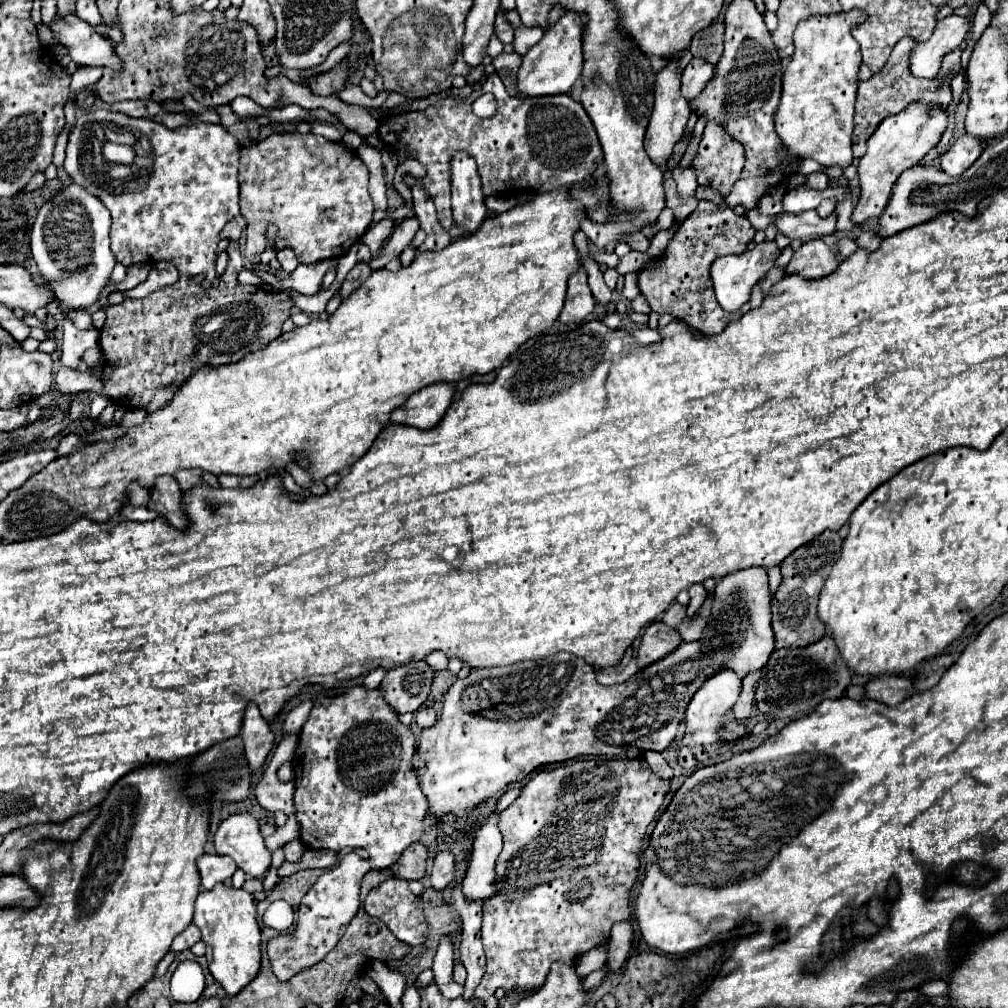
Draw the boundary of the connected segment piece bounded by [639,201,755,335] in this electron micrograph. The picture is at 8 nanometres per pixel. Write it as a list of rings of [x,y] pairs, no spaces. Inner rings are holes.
[[[701,201],[697,209],[685,221],[681,221],[661,259],[653,267],[645,267],[639,271],[639,289],[649,301],[651,309],[659,315],[669,313],[705,335],[717,335],[731,319],[729,313],[723,311],[715,299],[709,267],[721,255],[745,253],[747,245],[753,241],[753,235],[755,229],[751,227],[751,223],[745,217],[735,215],[733,209],[725,203],[713,205]],[[679,285],[685,289],[679,289]]]

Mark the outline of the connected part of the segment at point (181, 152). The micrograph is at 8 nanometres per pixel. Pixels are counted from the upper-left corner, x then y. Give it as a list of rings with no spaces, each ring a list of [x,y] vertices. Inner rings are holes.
[[[91,109],[75,121],[69,133],[65,171],[75,183],[83,185],[91,195],[99,197],[111,211],[111,251],[117,263],[131,267],[135,263],[155,263],[163,259],[171,261],[179,273],[205,273],[207,281],[211,281],[215,279],[215,249],[221,241],[219,233],[235,215],[239,215],[239,151],[241,147],[237,139],[221,125],[199,123],[195,127],[179,127],[171,131],[151,119],[133,119],[109,109]],[[105,141],[127,143],[137,149],[137,165],[141,171],[133,171],[129,179],[113,179],[95,171],[93,167],[97,165],[95,161],[101,161],[99,151]]]

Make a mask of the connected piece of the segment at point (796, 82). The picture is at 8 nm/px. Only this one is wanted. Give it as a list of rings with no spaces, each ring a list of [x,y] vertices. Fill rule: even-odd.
[[[851,9],[837,15],[811,15],[809,19],[801,19],[797,25],[795,53],[783,75],[783,93],[775,115],[775,129],[781,141],[787,145],[787,149],[801,159],[815,159],[823,167],[839,165],[841,169],[853,163],[851,135],[853,135],[853,107],[859,85],[857,73],[861,67],[861,51],[851,31],[865,19],[867,19],[865,11]]]

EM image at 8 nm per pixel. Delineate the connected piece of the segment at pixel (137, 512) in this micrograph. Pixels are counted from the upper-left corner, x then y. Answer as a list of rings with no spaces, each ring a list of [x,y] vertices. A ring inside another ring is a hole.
[[[127,503],[127,507],[125,507],[125,505],[121,507],[119,517],[125,519],[125,521],[141,521],[141,523],[145,523],[145,521],[151,521],[151,519],[155,519],[155,517],[159,517],[159,515],[157,515],[155,511],[145,509],[145,507],[135,507],[135,505],[129,505],[129,503]]]

